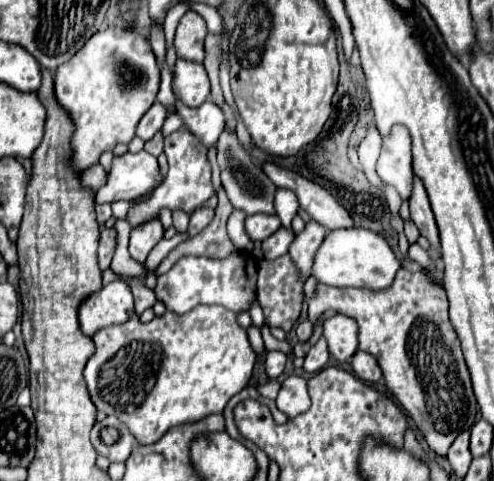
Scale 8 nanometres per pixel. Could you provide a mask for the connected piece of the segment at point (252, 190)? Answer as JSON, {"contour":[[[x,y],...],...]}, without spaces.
{"contour":[[[228,130],[222,132],[222,136],[218,138],[218,164],[222,168],[222,186],[232,202],[234,208],[244,210],[246,214],[274,214],[274,192],[276,186],[270,182],[270,178],[258,170],[250,156],[246,154],[246,150],[240,146],[236,134],[230,134]]]}

